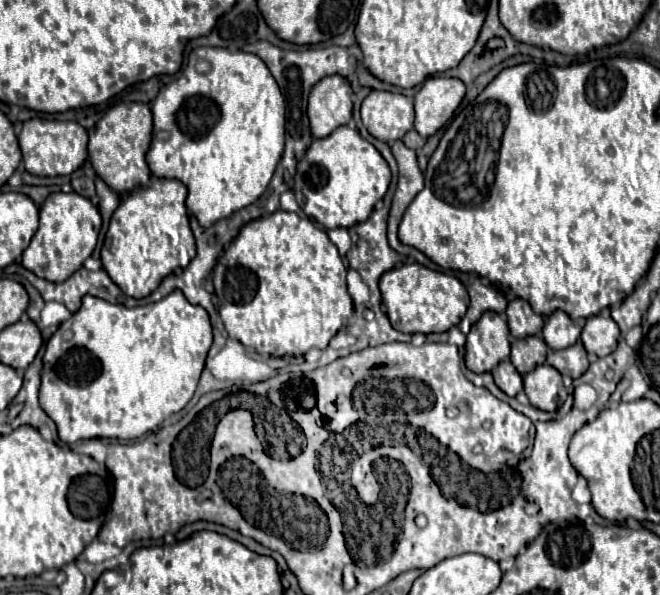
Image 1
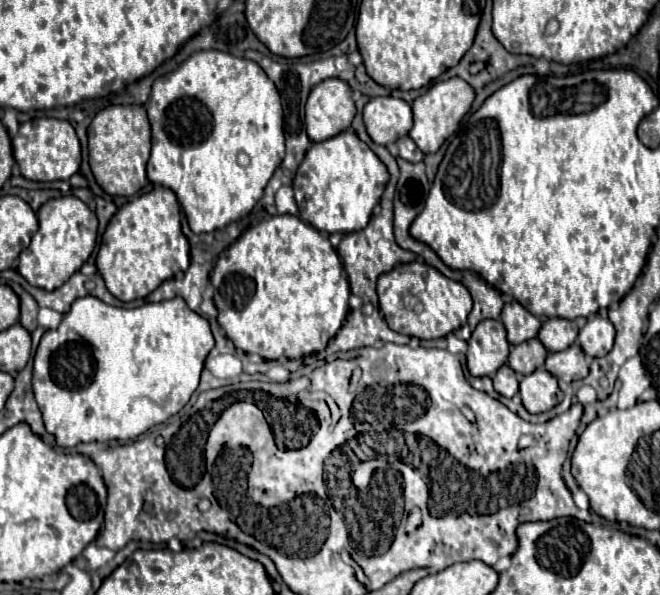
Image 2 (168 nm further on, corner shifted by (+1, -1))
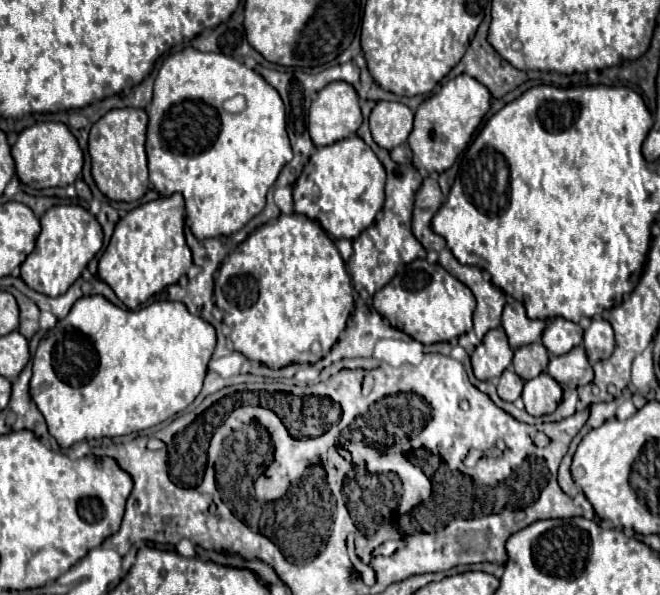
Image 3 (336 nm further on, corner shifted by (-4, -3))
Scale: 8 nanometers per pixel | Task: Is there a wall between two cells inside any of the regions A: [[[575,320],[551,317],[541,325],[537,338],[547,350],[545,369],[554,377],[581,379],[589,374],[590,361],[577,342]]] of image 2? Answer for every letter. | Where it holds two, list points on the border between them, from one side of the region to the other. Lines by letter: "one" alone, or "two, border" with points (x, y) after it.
A: two, border (576, 342), (561, 350), (547, 352)

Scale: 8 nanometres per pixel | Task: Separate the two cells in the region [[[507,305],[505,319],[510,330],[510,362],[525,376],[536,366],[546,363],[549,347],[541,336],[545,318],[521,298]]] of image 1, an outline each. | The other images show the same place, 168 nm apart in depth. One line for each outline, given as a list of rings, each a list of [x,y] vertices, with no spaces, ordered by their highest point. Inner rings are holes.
[[[518,297],[508,304],[505,319],[511,338],[521,339],[541,335],[545,318],[536,313],[531,304]]]
[[[541,335],[510,341],[510,362],[519,374],[525,376],[536,366],[546,363],[549,347]]]

